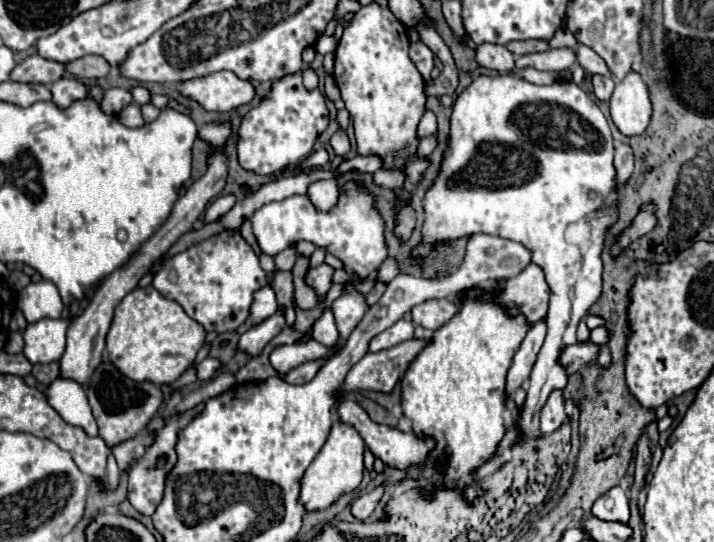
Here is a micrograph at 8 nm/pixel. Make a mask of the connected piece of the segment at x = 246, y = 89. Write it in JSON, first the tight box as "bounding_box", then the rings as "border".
{"bounding_box":[180,71,256,111],"border":[[[232,71],[212,73],[208,77],[184,81],[180,93],[196,99],[208,111],[232,111],[254,99],[256,89],[250,81],[238,79]]]}

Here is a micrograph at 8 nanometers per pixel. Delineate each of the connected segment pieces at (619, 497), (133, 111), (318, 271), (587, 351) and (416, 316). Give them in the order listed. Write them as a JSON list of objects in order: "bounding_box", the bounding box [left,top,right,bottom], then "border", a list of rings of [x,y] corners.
[{"bounding_box":[592,485,630,523],"border":[[[616,485],[608,493],[596,499],[592,507],[594,517],[604,519],[604,521],[622,521],[628,523],[630,517],[630,507],[628,507],[628,497],[626,493]]]},{"bounding_box":[118,103,144,127],"border":[[[130,103],[128,107],[124,107],[118,115],[118,119],[126,125],[126,127],[142,127],[144,125],[144,119],[140,115],[140,105],[136,103]]]},{"bounding_box":[306,263,334,303],"border":[[[320,263],[320,267],[310,269],[306,275],[306,285],[310,285],[316,291],[320,303],[326,299],[330,287],[332,287],[332,275],[334,275],[334,269],[326,263]]]},{"bounding_box":[558,343,598,375],"border":[[[574,343],[574,345],[566,345],[558,357],[558,363],[564,367],[566,375],[576,373],[582,365],[586,365],[588,361],[596,359],[598,347],[594,347],[592,343]]]},{"bounding_box":[412,299,458,333],"border":[[[434,299],[424,301],[412,309],[414,323],[422,325],[428,333],[438,331],[442,325],[446,325],[454,315],[458,313],[458,307],[450,299]]]}]

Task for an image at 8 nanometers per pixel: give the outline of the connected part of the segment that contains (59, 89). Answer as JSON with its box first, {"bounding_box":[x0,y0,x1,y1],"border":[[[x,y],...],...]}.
{"bounding_box":[52,77,88,107],"border":[[[62,77],[60,81],[52,83],[52,101],[60,107],[68,107],[76,99],[84,99],[88,89],[74,77]]]}

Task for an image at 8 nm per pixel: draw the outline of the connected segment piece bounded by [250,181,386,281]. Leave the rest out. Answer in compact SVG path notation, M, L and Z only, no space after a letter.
M354 181L344 183L344 193L340 193L340 201L330 213L320 213L310 203L308 195L292 195L284 201L274 201L260 207L250 219L258 247L270 257L276 257L292 243L306 239L316 243L316 247L326 247L328 253L340 257L346 265L346 271L360 281L376 271L378 265L386 259L384 223L374 209L372 197L362 191Z

